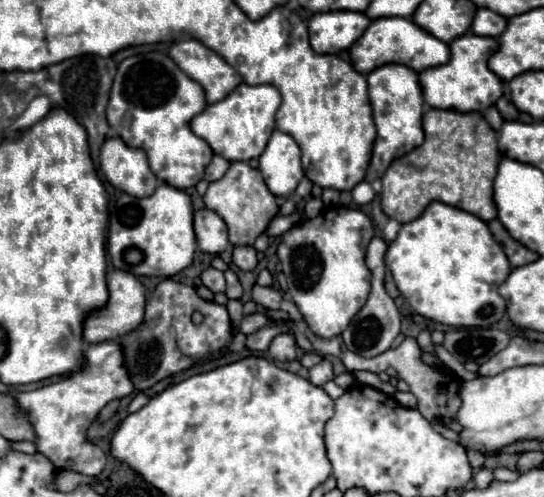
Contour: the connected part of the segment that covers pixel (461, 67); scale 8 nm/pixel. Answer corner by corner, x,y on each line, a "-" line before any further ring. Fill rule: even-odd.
472,31
464,33
456,41
448,43
450,59
444,65
420,71
420,87
424,101
434,109
456,109
456,111
486,111
502,97
502,81
488,69
490,55
498,49
494,37
476,37
-
428,83
428,93
426,93

